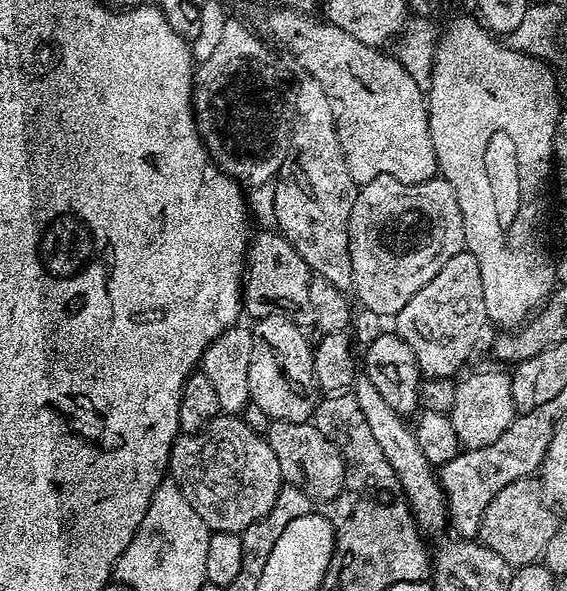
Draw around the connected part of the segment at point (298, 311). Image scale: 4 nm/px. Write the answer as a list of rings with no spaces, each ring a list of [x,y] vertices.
[[[277,230],[262,231],[251,238],[246,249],[242,272],[242,305],[245,314],[257,321],[269,315],[285,315],[296,326],[310,329],[315,326],[310,296],[310,266],[296,249]]]

